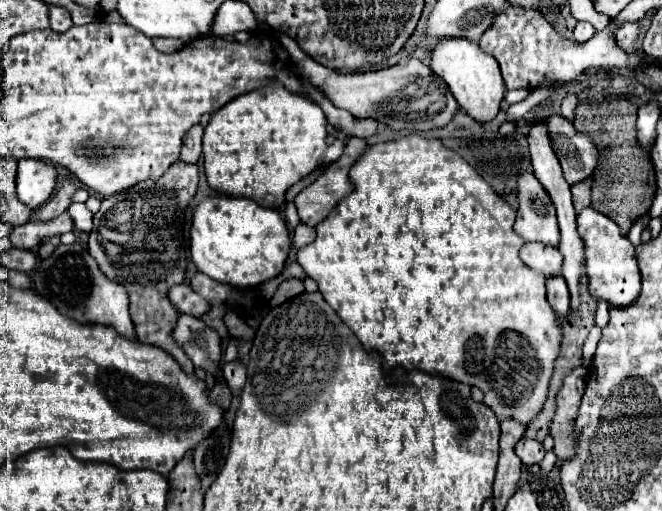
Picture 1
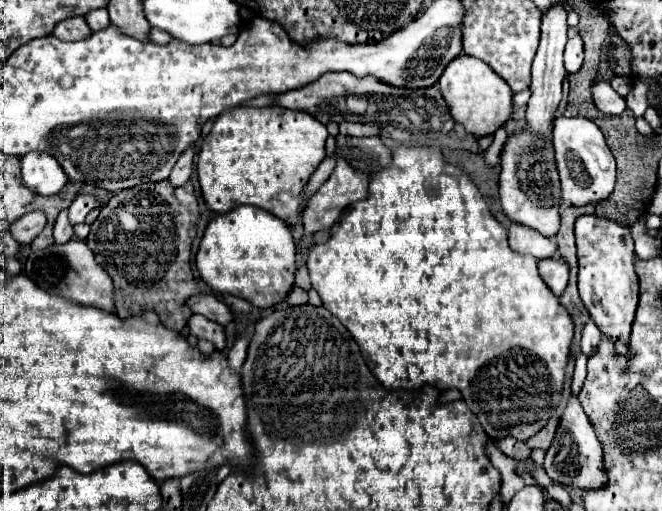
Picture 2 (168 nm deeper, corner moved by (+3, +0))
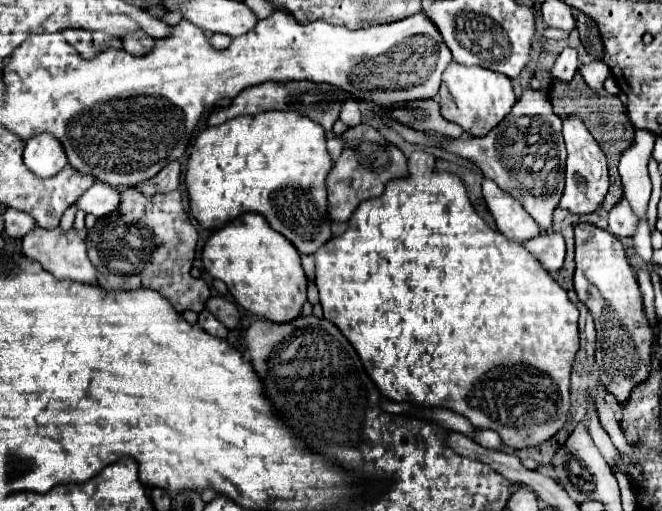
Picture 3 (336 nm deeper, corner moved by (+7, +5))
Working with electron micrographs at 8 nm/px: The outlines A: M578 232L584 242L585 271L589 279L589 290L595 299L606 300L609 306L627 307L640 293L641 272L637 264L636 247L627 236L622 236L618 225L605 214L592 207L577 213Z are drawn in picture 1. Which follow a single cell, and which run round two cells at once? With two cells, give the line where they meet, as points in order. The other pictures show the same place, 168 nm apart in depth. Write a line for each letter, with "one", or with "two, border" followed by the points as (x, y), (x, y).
A: one

